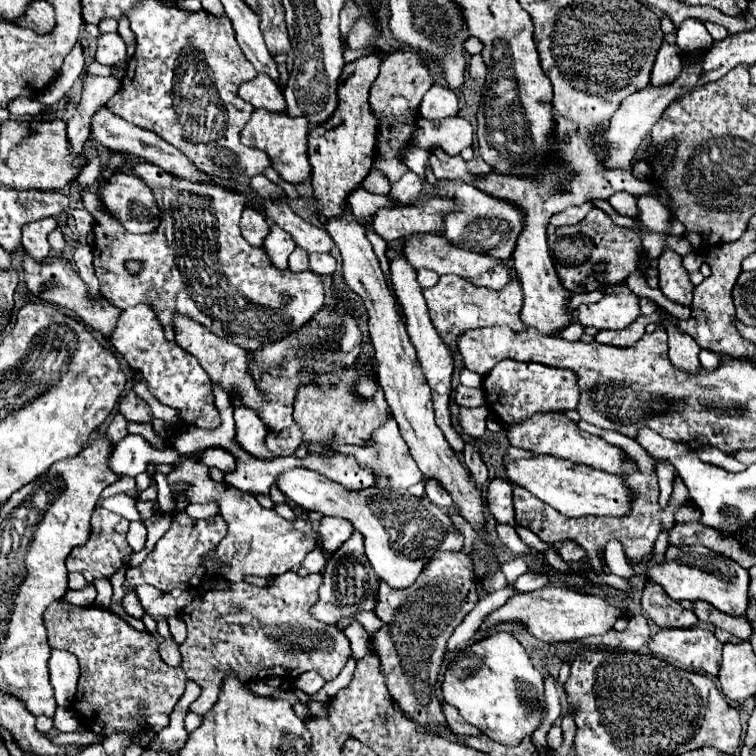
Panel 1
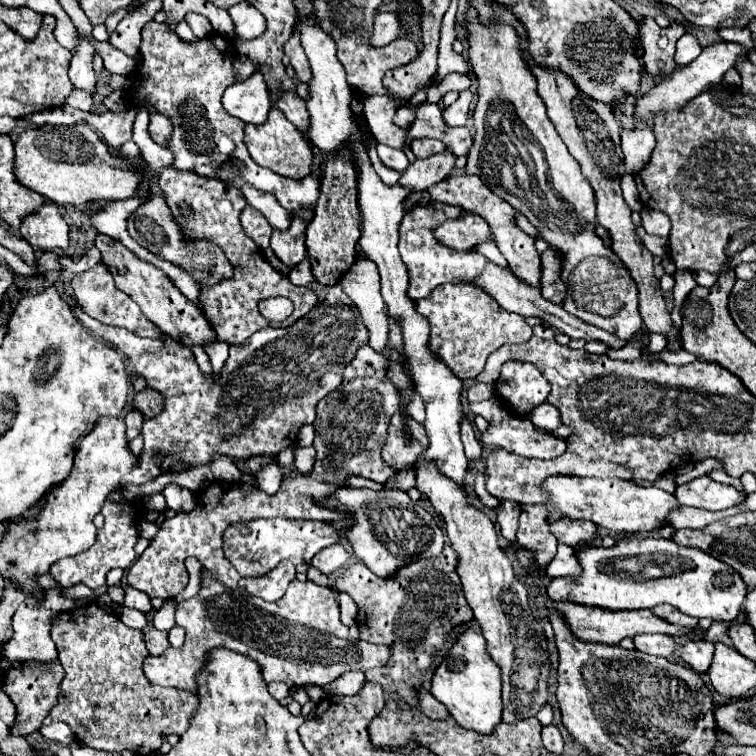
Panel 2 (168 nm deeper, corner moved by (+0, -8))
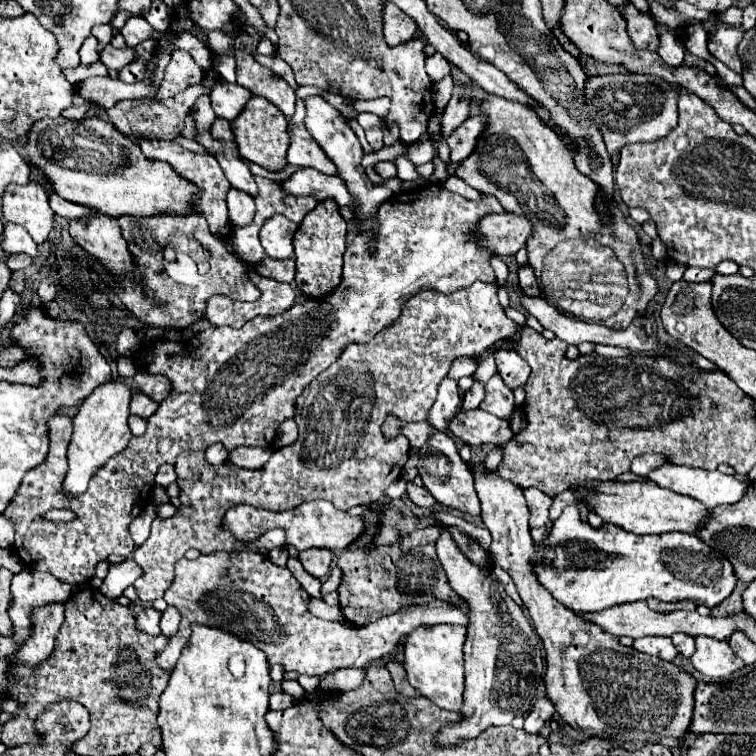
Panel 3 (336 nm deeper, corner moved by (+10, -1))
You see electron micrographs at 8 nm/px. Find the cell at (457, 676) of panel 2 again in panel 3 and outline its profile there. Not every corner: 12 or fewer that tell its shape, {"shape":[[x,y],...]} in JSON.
{"shape":[[421,627],[403,643],[419,695],[447,711],[463,701],[465,627]]}

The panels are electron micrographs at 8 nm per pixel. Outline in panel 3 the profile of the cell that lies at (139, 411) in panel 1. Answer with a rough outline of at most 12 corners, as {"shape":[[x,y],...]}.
{"shape":[[137,371],[139,391],[161,403],[171,389],[165,375]]}

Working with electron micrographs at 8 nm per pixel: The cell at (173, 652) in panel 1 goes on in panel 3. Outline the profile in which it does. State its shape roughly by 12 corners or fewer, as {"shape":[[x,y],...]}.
{"shape":[[147,607],[137,613],[137,625],[157,635],[161,611]]}

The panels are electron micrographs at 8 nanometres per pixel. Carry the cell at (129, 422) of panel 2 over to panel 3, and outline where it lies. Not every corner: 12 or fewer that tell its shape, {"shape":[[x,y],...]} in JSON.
{"shape":[[135,393],[131,415],[149,419],[157,411],[145,393]]}

